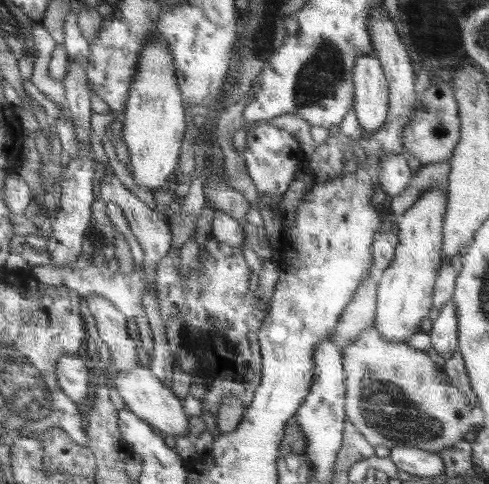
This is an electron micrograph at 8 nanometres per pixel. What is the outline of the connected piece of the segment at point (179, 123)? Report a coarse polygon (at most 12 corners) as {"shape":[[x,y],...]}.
{"shape":[[168,44],[145,45],[121,120],[133,179],[154,193],[186,131]]}

